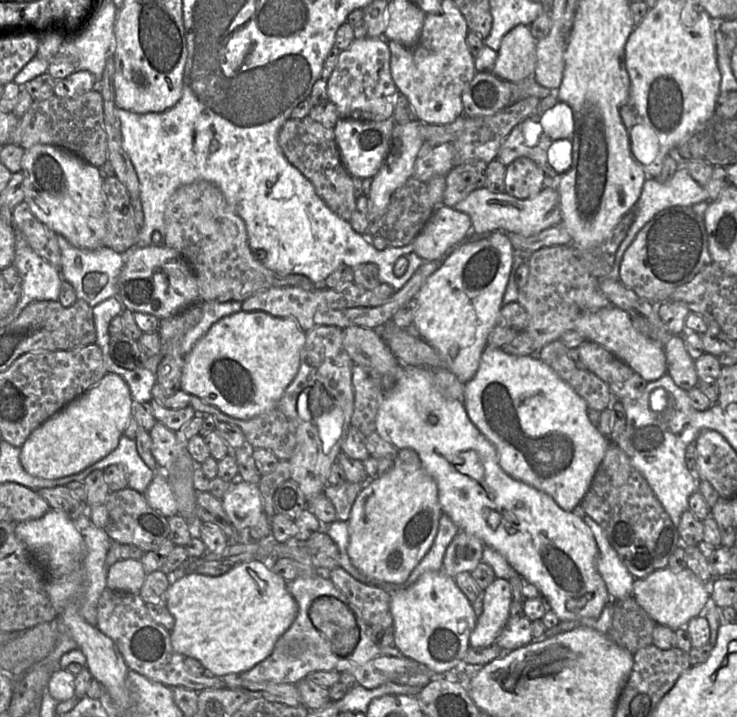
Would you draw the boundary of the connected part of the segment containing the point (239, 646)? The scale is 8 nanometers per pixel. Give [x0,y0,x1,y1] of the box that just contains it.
[163,560,298,676]

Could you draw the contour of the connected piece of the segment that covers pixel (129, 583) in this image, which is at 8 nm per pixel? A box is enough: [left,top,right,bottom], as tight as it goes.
[106,559,146,593]

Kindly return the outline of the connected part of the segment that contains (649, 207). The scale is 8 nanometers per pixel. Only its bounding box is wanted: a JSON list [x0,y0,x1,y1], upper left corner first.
[608,168,710,280]

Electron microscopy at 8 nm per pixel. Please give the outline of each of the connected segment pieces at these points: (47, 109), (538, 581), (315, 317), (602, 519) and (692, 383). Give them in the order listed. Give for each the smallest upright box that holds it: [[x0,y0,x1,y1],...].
[[10,89,107,169],[375,365,613,621],[241,257,444,332],[581,442,680,579],[663,335,699,391]]

